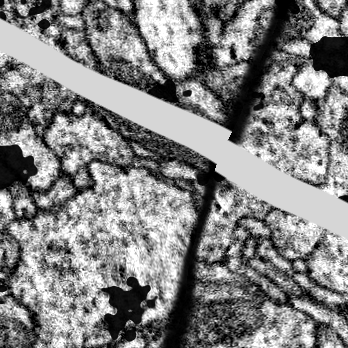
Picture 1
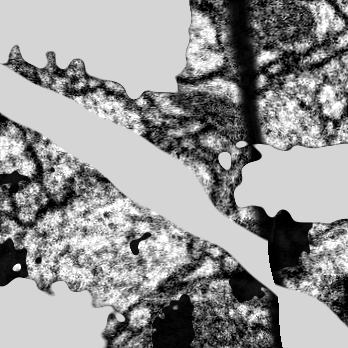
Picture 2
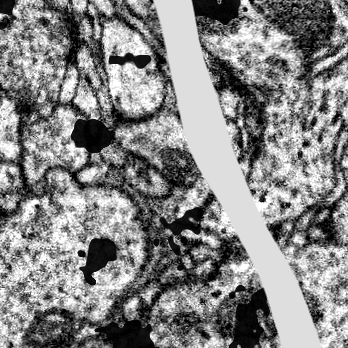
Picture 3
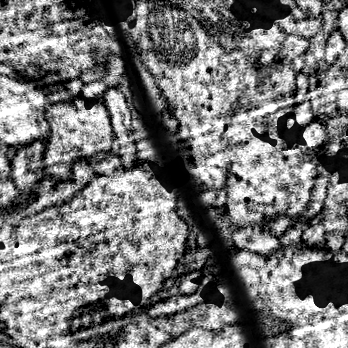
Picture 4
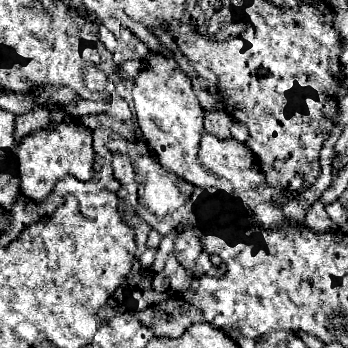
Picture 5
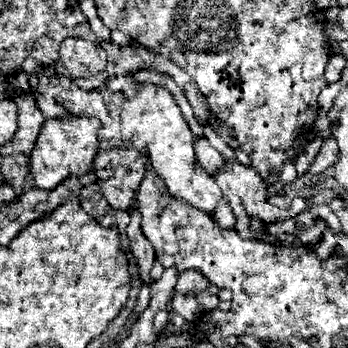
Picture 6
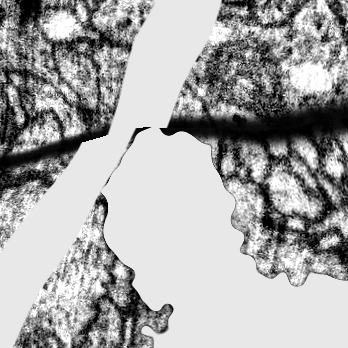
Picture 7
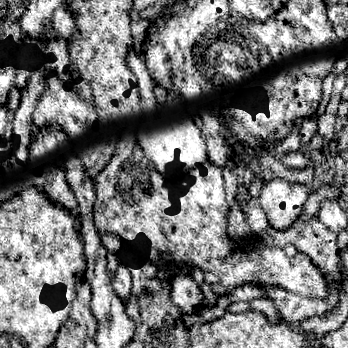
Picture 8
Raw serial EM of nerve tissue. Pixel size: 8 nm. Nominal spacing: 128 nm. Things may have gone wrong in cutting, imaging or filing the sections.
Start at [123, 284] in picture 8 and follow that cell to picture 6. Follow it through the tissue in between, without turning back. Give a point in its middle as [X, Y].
[143, 251]

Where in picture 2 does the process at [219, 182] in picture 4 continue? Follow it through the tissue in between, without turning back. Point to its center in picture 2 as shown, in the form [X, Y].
[221, 101]

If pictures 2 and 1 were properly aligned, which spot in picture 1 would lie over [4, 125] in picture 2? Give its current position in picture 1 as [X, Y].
[15, 119]

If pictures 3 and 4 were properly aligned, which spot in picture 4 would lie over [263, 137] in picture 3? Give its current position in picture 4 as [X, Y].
[199, 161]

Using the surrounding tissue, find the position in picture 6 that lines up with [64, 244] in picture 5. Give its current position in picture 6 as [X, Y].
[80, 237]

